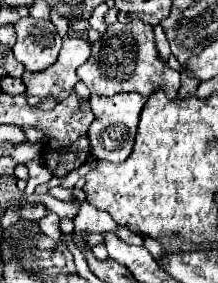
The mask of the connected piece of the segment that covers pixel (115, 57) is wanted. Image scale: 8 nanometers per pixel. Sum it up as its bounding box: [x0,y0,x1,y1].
[78,20,180,100]

